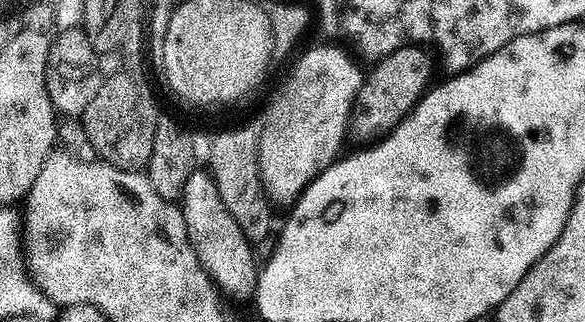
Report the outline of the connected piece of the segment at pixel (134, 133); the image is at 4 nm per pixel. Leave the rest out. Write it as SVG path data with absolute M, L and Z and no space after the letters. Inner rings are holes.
M107 75L100 90L96 90L96 98L88 102L80 117L97 155L125 172L142 172L152 158L152 142L156 138L160 109L154 105L154 96L149 90L132 77Z

